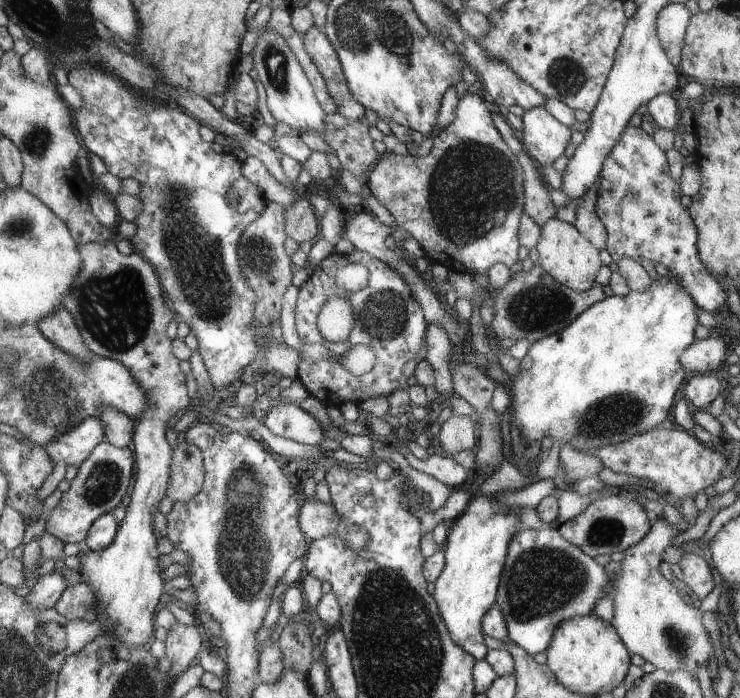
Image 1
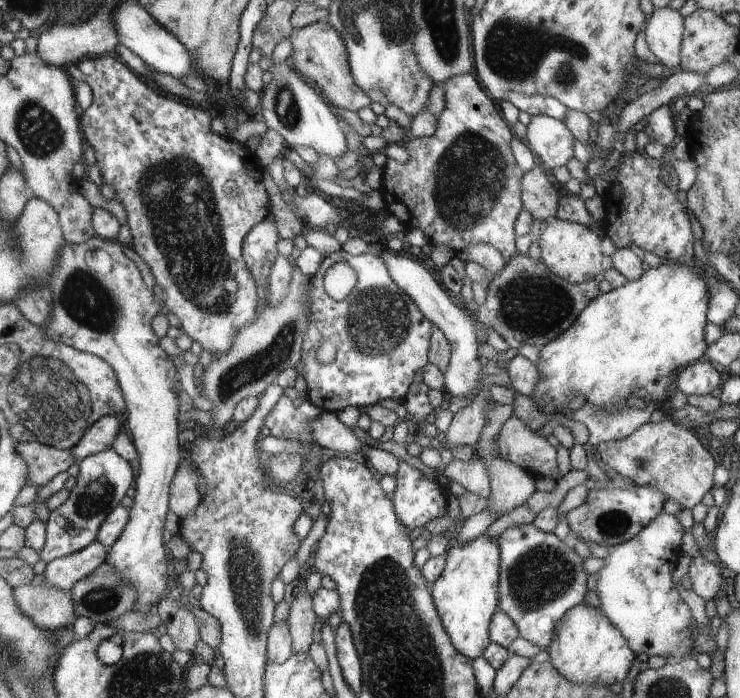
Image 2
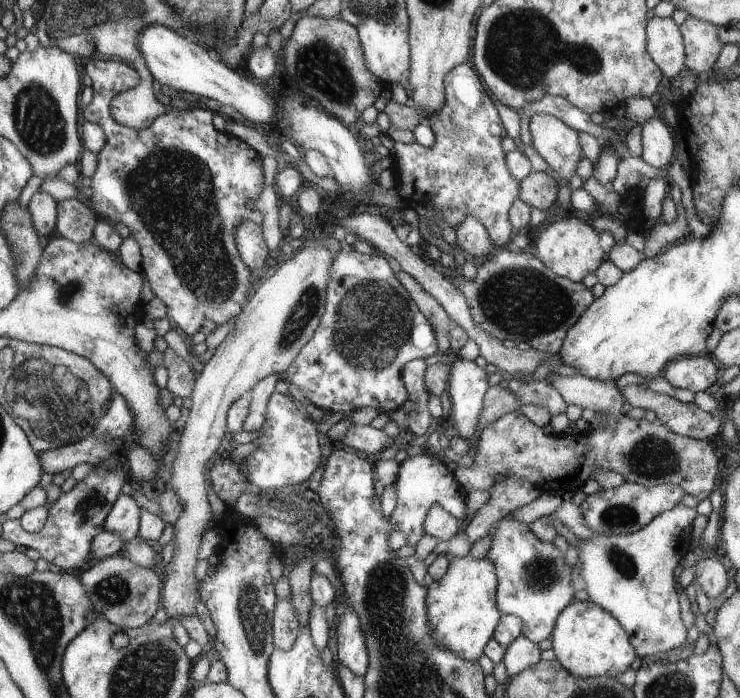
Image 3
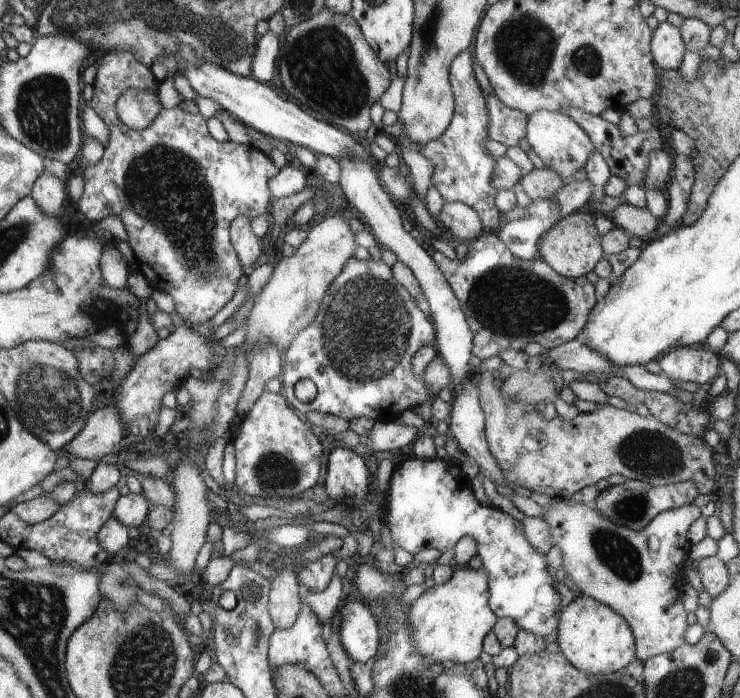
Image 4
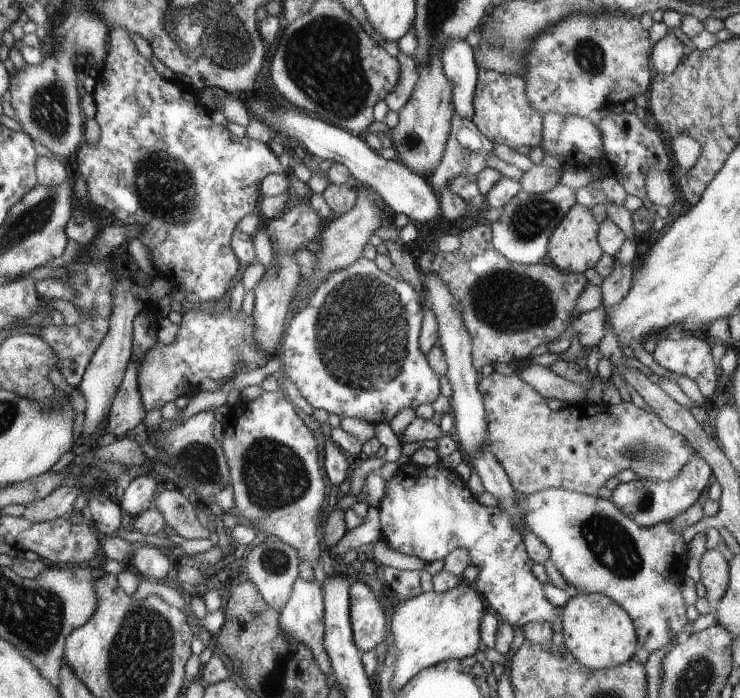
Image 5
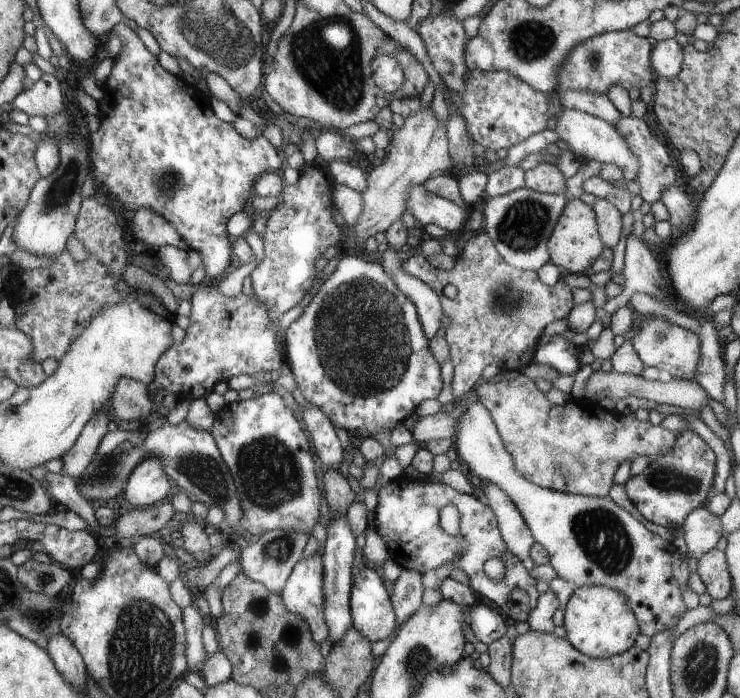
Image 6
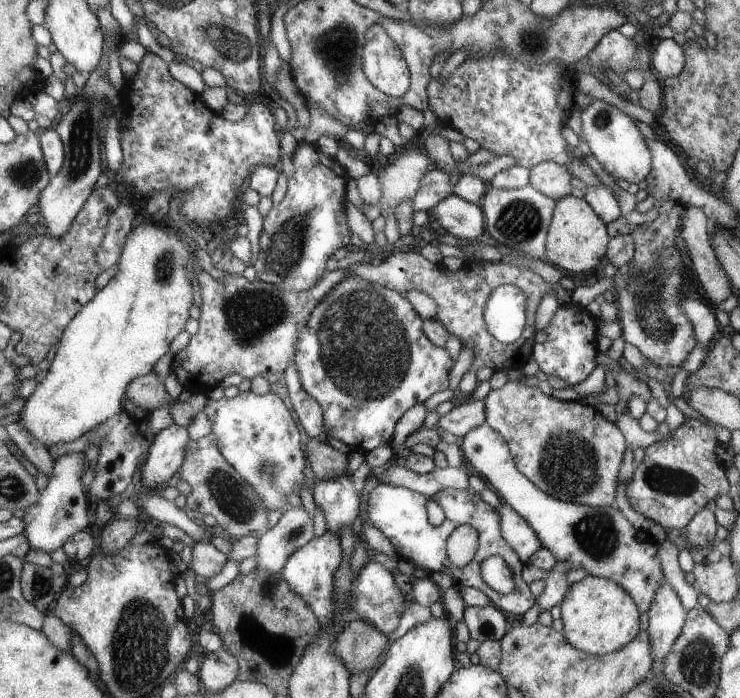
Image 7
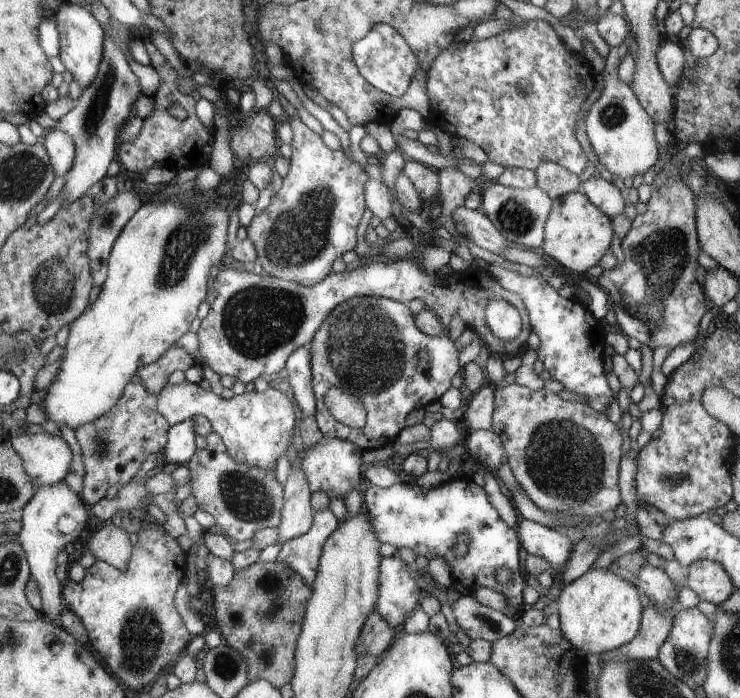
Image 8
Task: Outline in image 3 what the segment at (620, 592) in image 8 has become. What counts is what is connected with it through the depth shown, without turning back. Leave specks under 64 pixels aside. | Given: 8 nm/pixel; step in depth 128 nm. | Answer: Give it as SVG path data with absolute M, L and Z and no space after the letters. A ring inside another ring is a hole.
M592 600L572 602L568 605L559 614L549 639L558 662L576 678L616 678L618 674L626 672L636 658L635 647L619 620Z

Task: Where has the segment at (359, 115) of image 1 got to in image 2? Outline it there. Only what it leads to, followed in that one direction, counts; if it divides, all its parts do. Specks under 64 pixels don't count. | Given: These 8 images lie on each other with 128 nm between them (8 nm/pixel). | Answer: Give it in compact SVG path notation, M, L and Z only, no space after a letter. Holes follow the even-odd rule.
M318 21L304 28L294 29L289 36L293 48L293 62L305 79L320 90L320 94L338 108L360 113L373 103L370 96L356 84L349 62L349 54L344 38L328 23Z

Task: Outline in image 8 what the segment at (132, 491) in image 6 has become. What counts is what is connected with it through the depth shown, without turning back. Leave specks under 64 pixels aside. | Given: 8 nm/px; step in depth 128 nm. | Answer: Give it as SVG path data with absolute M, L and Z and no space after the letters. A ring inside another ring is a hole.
M191 419L184 420L168 430L168 442L160 453L160 464L186 465L196 453L196 430Z

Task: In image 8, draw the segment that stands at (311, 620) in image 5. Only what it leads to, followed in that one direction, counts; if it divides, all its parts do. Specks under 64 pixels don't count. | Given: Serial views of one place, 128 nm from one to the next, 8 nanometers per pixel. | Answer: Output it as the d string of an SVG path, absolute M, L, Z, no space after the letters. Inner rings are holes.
M330 508L324 511L312 510L310 530L300 537L286 540L277 556L278 562L290 566L311 586L318 573L323 547L337 529L339 529L339 521Z

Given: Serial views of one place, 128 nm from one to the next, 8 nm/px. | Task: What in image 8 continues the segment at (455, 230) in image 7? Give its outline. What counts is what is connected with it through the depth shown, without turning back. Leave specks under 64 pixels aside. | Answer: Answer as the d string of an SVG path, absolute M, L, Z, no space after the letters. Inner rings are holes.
M464 205L458 206L452 217L456 231L475 245L499 256L510 249L510 242L496 230L492 220L480 209L472 210Z

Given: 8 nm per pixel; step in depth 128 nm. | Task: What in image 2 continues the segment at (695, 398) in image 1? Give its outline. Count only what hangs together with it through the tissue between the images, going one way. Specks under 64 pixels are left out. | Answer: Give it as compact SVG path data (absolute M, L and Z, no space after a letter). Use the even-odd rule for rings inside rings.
M703 358L694 361L690 366L685 366L676 375L675 385L682 394L710 394L714 388L718 388L722 382L722 376L712 363Z

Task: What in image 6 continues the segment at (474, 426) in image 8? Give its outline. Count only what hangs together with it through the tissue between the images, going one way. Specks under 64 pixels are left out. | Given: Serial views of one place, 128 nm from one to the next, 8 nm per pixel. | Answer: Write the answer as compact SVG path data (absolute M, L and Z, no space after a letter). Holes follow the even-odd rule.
M445 410L433 415L420 417L412 426L411 433L416 441L431 441L434 439L454 439L457 422Z

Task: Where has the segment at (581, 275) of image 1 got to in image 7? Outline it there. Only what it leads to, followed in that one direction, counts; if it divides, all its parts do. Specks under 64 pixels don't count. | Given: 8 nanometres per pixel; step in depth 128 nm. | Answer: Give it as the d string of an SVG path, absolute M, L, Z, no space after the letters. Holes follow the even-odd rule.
M572 195L557 200L545 241L546 262L574 276L598 271L606 246L611 242L604 221L596 214L596 210L590 208L590 203L586 199Z

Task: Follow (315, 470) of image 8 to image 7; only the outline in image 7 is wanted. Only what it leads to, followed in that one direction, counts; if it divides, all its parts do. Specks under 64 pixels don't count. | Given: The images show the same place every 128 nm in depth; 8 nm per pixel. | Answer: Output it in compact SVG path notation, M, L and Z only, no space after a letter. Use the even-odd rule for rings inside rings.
M348 474L333 481L316 479L312 494L315 504L326 517L326 531L340 539L342 528L350 528L360 514L361 495L354 490L351 476Z

